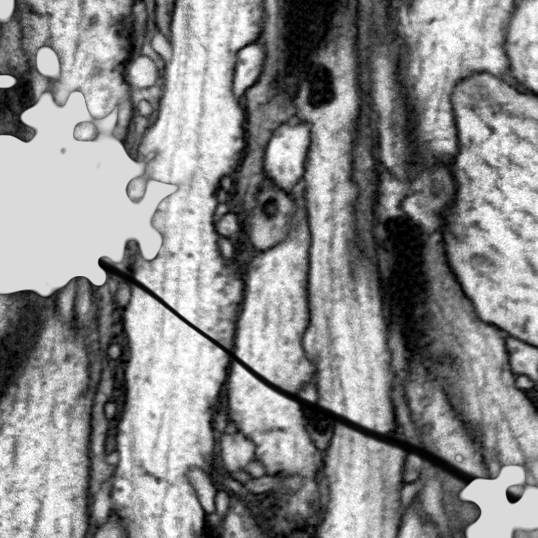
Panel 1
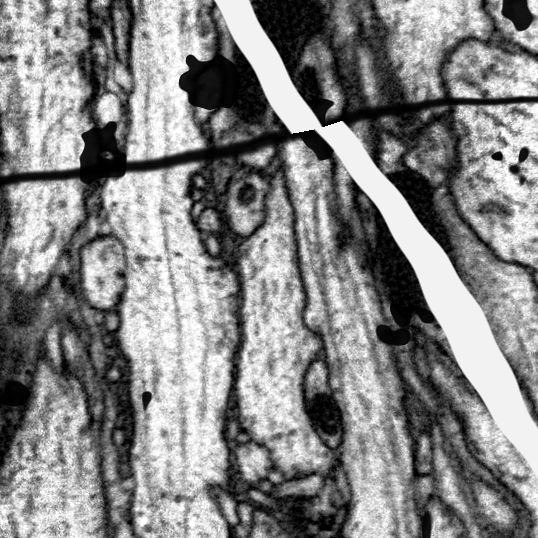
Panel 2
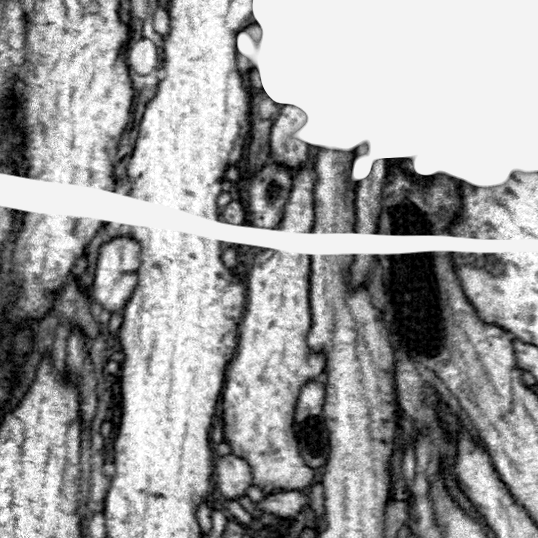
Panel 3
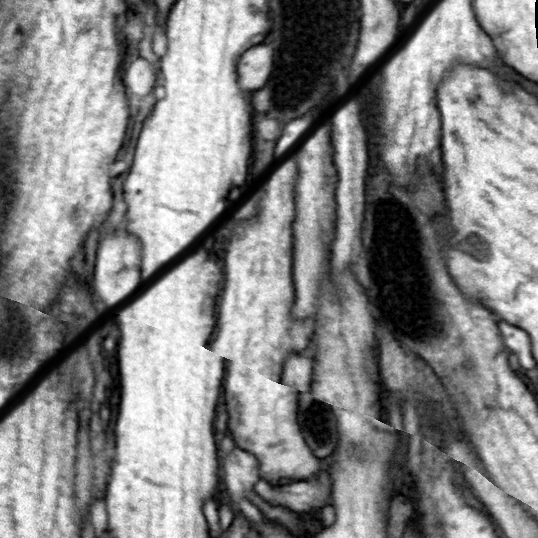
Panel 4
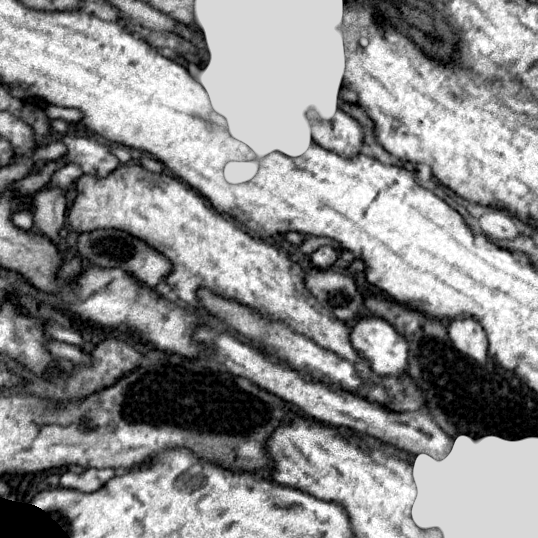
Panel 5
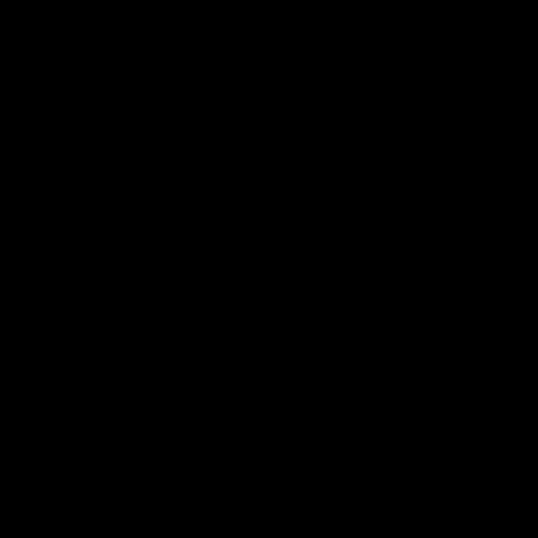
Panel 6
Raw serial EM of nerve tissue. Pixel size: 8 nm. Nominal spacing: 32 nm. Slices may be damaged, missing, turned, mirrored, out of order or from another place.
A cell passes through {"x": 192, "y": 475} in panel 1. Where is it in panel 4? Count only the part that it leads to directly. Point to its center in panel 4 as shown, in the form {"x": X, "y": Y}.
{"x": 212, "y": 513}

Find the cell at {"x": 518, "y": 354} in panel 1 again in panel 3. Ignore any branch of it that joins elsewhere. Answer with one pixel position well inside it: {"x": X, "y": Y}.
{"x": 532, "y": 359}

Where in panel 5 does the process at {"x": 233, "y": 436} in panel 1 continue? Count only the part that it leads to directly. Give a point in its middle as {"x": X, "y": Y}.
{"x": 90, "y": 156}

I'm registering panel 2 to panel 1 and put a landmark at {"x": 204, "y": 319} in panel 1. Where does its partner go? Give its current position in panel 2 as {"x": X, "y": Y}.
{"x": 207, "y": 314}

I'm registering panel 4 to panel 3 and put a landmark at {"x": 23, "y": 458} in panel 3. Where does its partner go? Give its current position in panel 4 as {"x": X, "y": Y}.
{"x": 20, "y": 436}

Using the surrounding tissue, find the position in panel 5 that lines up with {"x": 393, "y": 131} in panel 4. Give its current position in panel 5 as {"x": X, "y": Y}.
{"x": 326, "y": 451}

